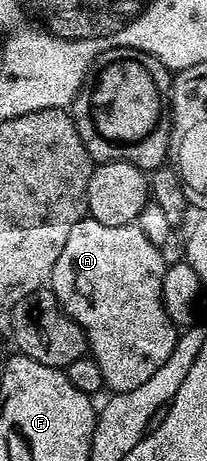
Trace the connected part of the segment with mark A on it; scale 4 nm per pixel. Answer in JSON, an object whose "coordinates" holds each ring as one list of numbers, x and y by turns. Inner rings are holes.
{"coordinates":[[85,216,74,224,62,248,62,256,58,256,58,264,54,264,50,289,63,310,84,330,90,356,98,368,102,368,104,385,109,391,121,394,130,392,130,388,138,388,138,384,150,380,150,376,166,364,170,352,174,352,178,327,170,320,162,300,162,276,166,269,164,253,161,247,146,240,146,232,142,232,138,225,102,224]]}

